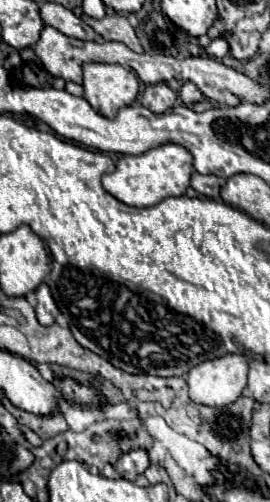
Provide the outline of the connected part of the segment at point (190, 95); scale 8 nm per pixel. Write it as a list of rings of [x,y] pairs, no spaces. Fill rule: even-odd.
[[[186,81],[186,83],[180,87],[178,95],[180,95],[180,99],[182,99],[184,105],[192,105],[192,103],[204,99],[204,95],[200,93],[200,89],[198,89],[194,83],[190,83],[190,81]]]

